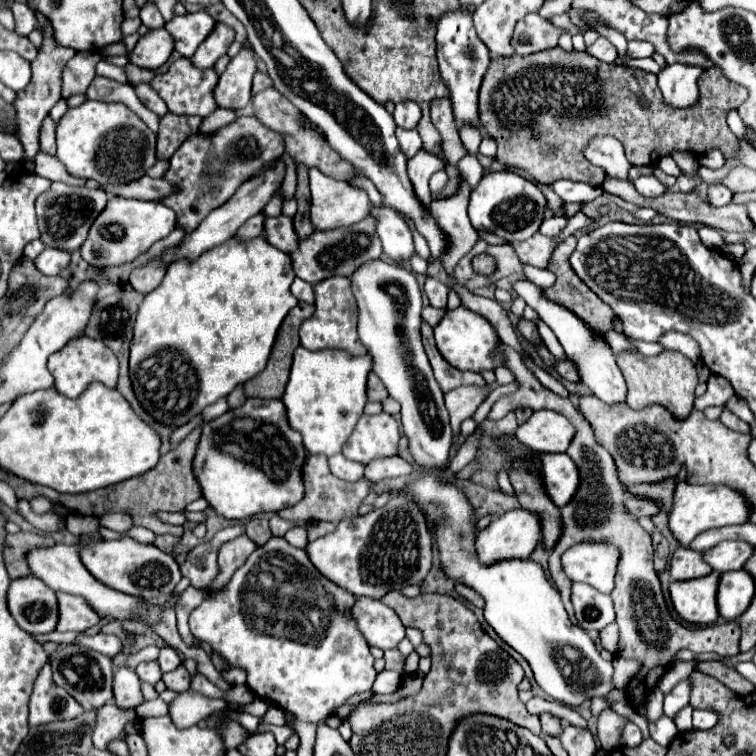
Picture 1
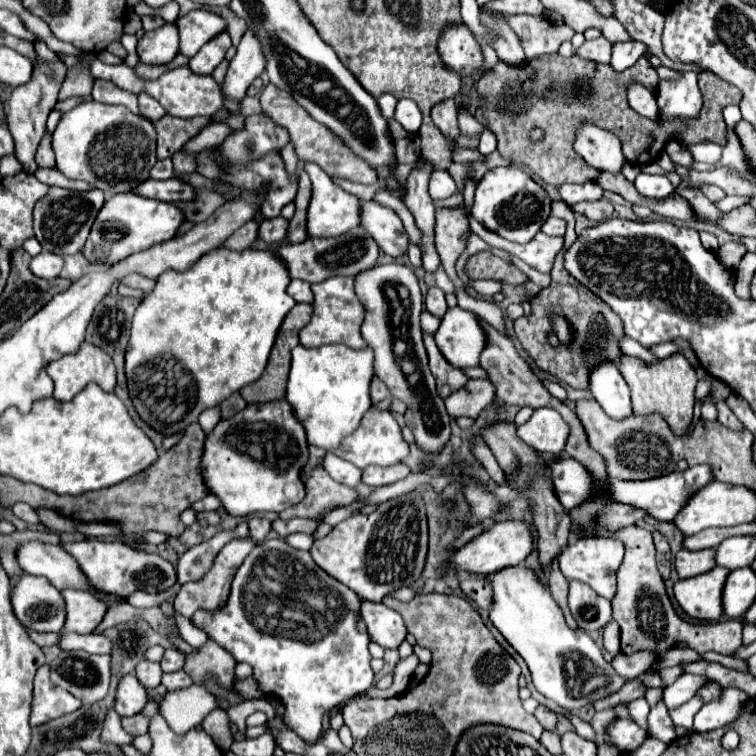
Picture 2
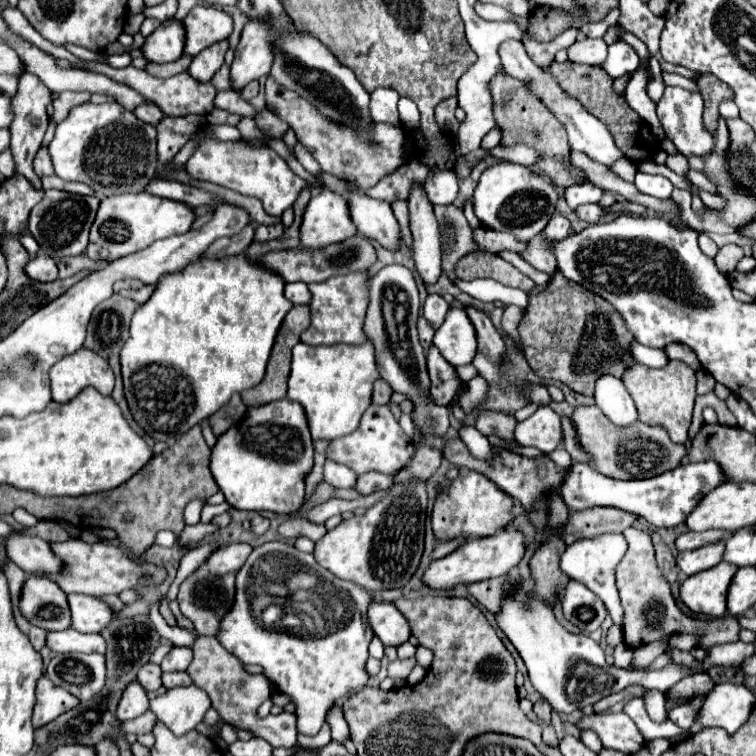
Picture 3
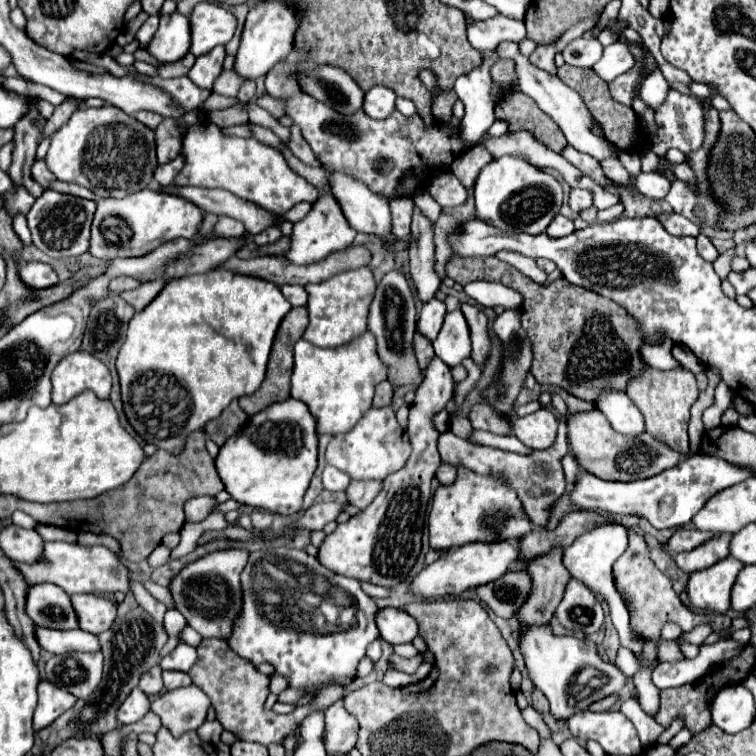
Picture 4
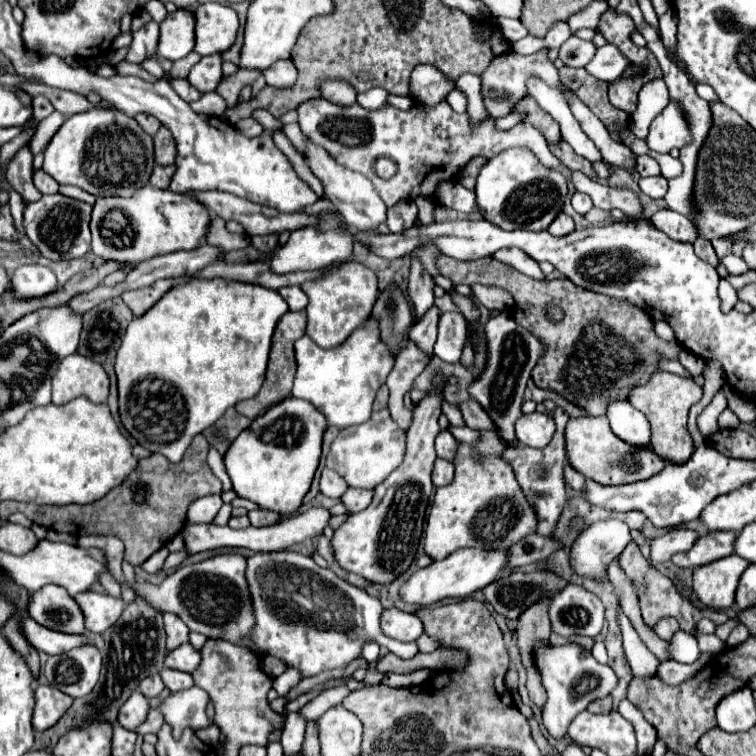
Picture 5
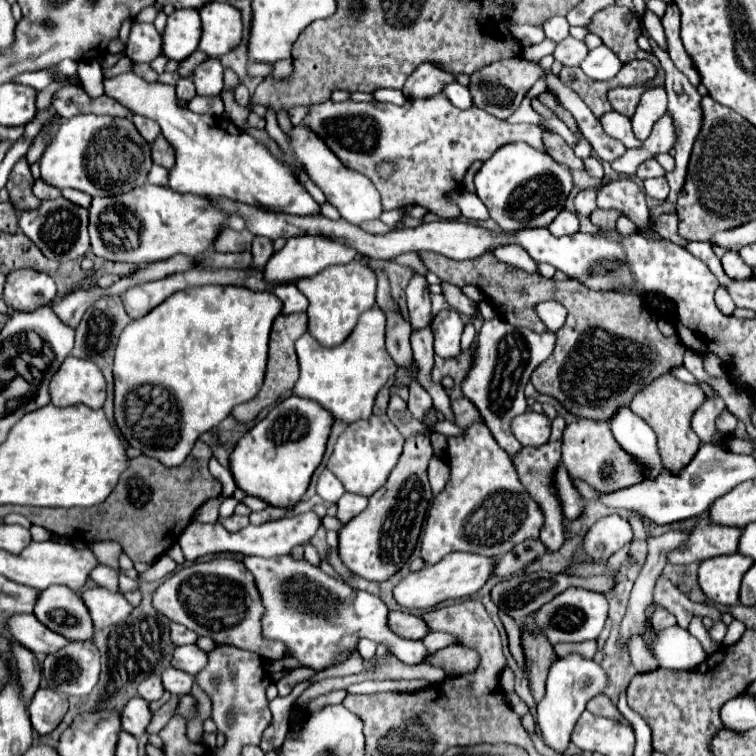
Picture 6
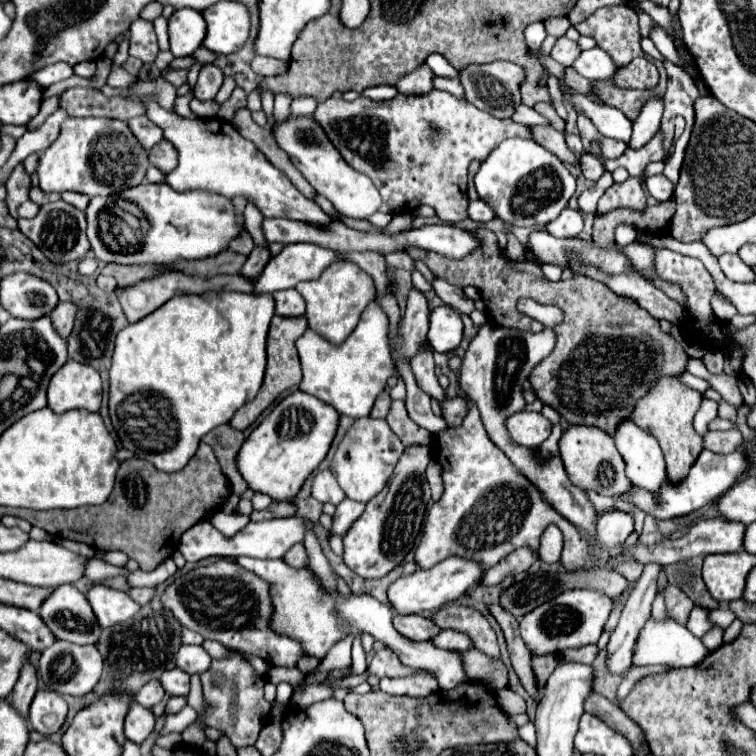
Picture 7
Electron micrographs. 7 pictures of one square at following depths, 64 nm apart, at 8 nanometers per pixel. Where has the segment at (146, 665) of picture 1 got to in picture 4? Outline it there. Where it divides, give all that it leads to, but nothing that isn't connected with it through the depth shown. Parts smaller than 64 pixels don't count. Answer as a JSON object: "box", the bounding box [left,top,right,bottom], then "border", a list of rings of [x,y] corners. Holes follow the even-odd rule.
{"box":[138,666,162,694],"border":[[[156,666],[156,668],[152,668],[148,674],[144,674],[142,678],[140,678],[140,684],[138,684],[138,688],[144,692],[144,694],[160,694],[160,690],[162,690],[162,670]]]}

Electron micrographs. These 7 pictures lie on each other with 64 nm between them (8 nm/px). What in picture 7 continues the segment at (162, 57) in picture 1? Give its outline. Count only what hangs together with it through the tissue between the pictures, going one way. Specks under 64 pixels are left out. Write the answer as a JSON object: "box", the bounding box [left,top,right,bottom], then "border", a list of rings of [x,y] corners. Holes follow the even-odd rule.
{"box":[168,8,204,56],"border":[[[192,8],[176,10],[168,20],[170,50],[178,56],[190,56],[204,42],[204,16]]]}

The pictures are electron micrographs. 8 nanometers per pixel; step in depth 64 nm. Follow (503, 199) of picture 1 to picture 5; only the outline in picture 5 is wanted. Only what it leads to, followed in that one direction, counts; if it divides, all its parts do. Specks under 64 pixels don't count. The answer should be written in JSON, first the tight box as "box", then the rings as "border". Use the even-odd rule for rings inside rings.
{"box":[476,148,568,230],"border":[[[508,148],[490,158],[476,180],[476,200],[482,216],[502,230],[546,230],[562,210],[568,194],[568,176],[546,168],[528,148]]]}

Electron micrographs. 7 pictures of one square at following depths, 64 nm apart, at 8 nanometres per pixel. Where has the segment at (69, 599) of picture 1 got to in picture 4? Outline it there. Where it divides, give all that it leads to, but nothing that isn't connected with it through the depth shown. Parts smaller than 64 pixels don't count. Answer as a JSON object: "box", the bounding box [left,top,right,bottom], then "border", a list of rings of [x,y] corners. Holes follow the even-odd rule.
{"box":[72,594,116,634],"border":[[[98,594],[72,596],[74,610],[78,614],[80,628],[90,634],[100,634],[116,620],[116,604]]]}

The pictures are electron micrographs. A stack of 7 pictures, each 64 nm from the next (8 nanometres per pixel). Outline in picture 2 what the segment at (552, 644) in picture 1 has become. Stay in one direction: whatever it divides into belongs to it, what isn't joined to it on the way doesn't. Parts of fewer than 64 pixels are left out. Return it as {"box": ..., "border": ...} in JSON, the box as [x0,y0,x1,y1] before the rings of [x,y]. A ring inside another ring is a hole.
{"box":[488,566,624,710],"border":[[[514,566],[514,568],[504,568],[492,576],[488,576],[492,588],[494,588],[494,604],[490,610],[490,620],[494,626],[502,632],[502,636],[508,640],[508,644],[524,658],[528,664],[528,670],[532,674],[532,684],[534,688],[556,702],[564,710],[576,710],[582,708],[590,702],[596,702],[608,694],[618,692],[624,686],[624,678],[616,674],[616,670],[604,660],[602,650],[596,646],[596,642],[584,634],[582,630],[570,630],[566,626],[566,620],[562,616],[562,610],[554,602],[550,590],[546,584],[540,582],[540,578],[532,572],[526,570],[524,566]],[[578,652],[584,658],[588,658],[594,666],[598,666],[604,674],[608,684],[602,688],[596,688],[594,692],[582,696],[582,698],[572,698],[566,688],[566,674],[564,674],[564,656]]]}

